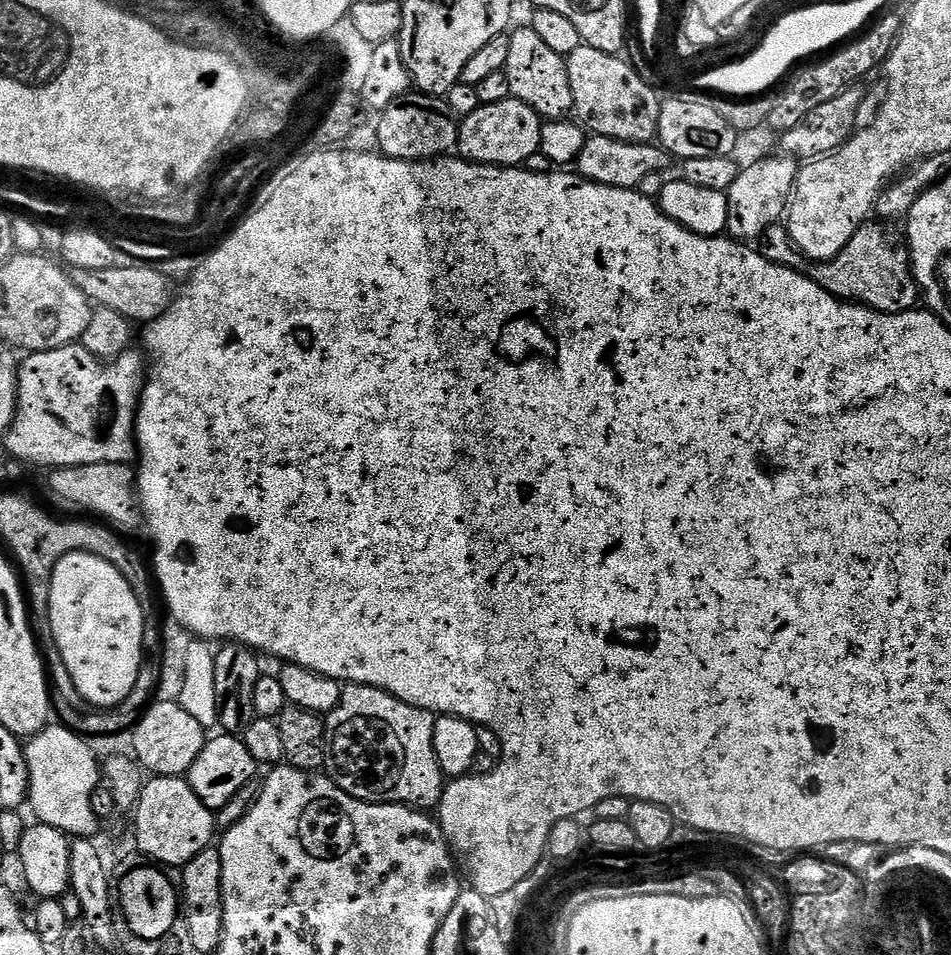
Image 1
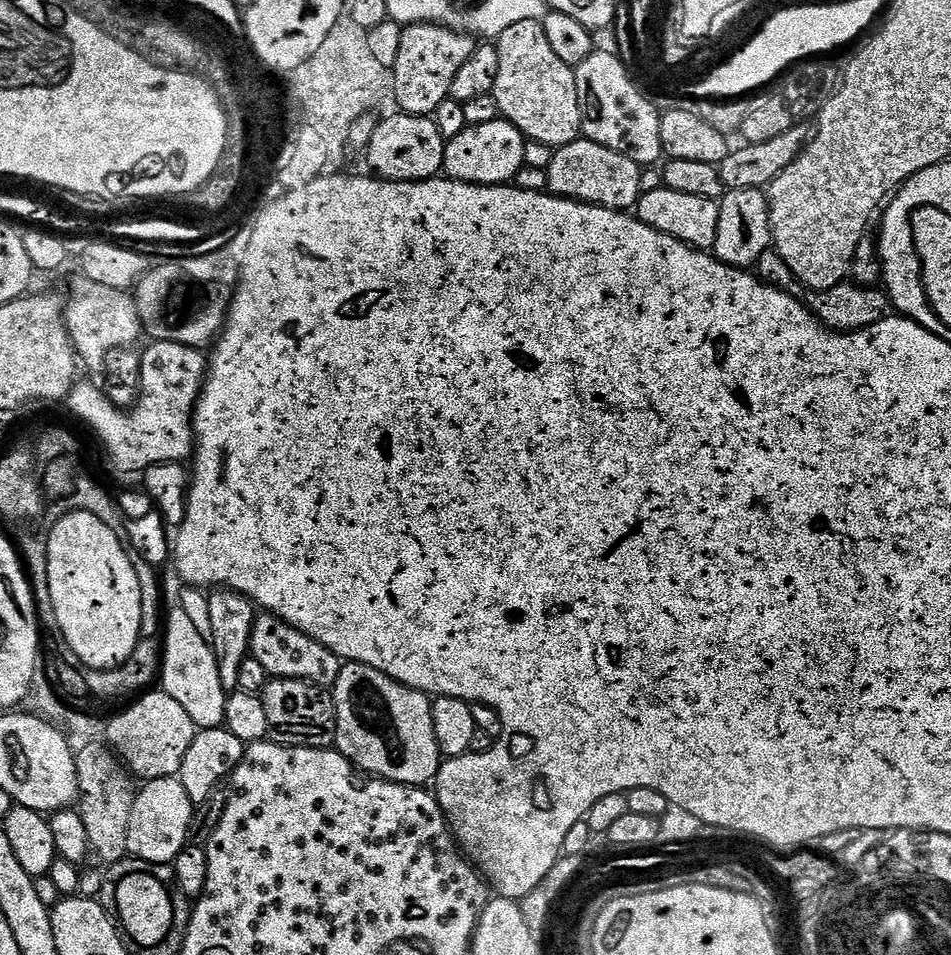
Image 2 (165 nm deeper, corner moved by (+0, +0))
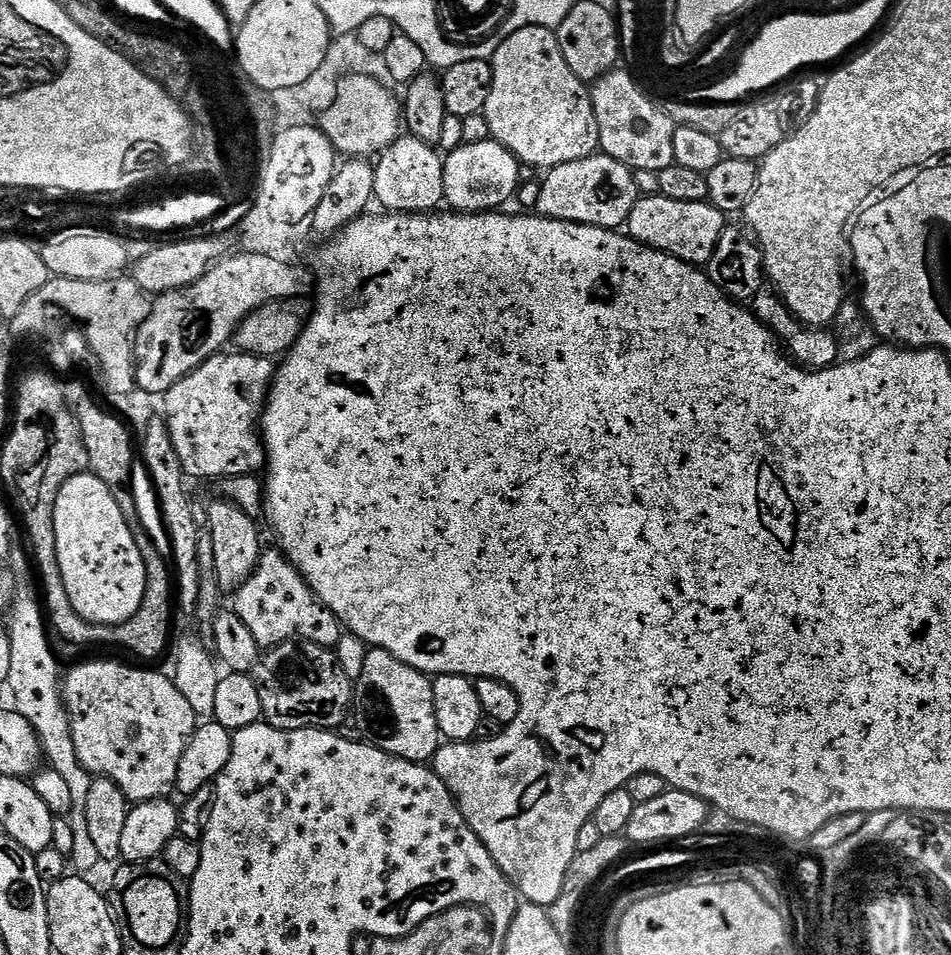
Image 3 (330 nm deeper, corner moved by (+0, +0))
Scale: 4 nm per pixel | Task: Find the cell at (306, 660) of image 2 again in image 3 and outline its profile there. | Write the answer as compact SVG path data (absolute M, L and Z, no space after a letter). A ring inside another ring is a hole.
M261 551L252 576L234 593L234 610L262 650L277 648L287 640L309 640L323 648L335 649L342 635L340 619L308 589L300 573L279 551Z

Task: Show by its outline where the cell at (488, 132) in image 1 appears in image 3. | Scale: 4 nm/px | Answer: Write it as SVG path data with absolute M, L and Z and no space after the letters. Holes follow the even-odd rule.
M494 139L458 145L444 156L444 204L453 212L495 212L503 209L504 203L515 197L516 189L521 185L518 178L520 165L516 156Z

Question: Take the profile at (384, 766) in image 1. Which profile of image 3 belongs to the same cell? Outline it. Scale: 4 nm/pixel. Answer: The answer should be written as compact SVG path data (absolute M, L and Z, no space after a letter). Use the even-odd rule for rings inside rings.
M384 648L367 649L361 676L354 681L350 708L354 716L356 712L359 735L386 754L424 764L442 747L438 718L434 718L432 680L425 673L406 666L406 662L398 662L398 658Z

